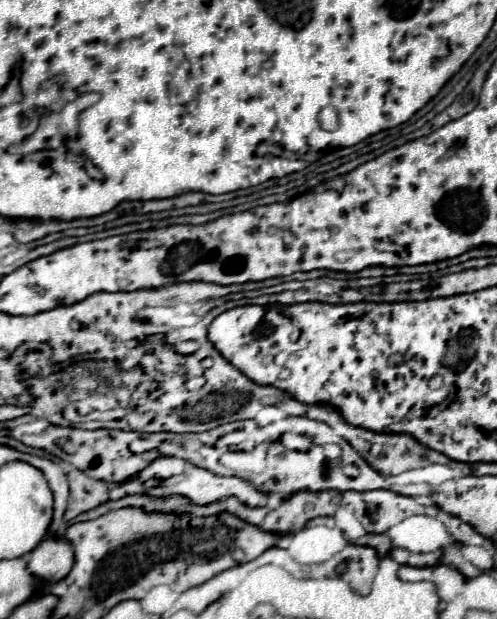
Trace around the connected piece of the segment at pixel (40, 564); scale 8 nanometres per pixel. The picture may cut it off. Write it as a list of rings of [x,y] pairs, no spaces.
[[[46,537],[32,553],[28,561],[28,569],[32,575],[56,583],[68,575],[74,565],[74,549],[72,543],[64,537]]]

